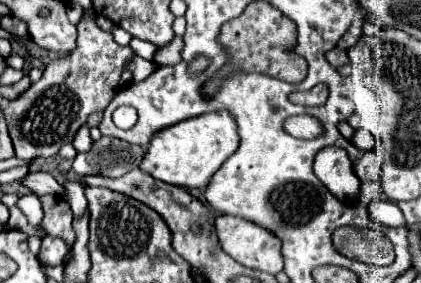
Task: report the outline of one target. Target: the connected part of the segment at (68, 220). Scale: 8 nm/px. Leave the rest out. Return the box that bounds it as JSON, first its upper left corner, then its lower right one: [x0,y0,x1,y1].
[39,195,76,249]

